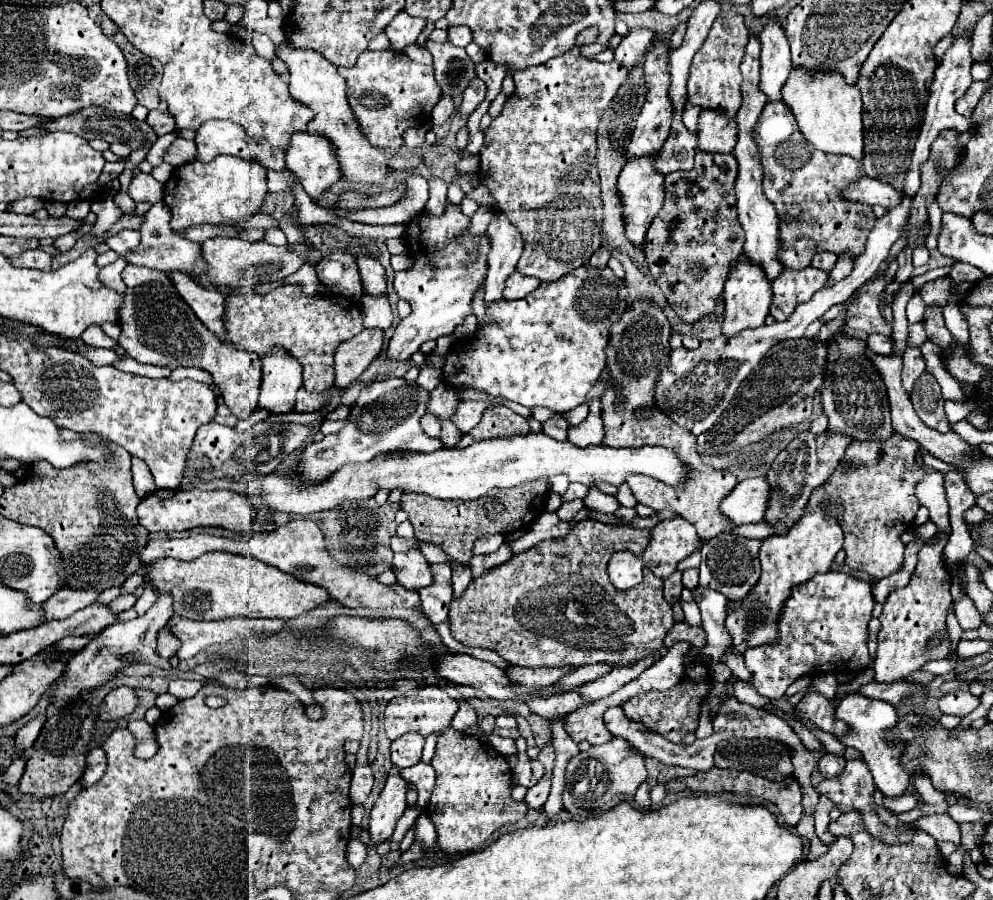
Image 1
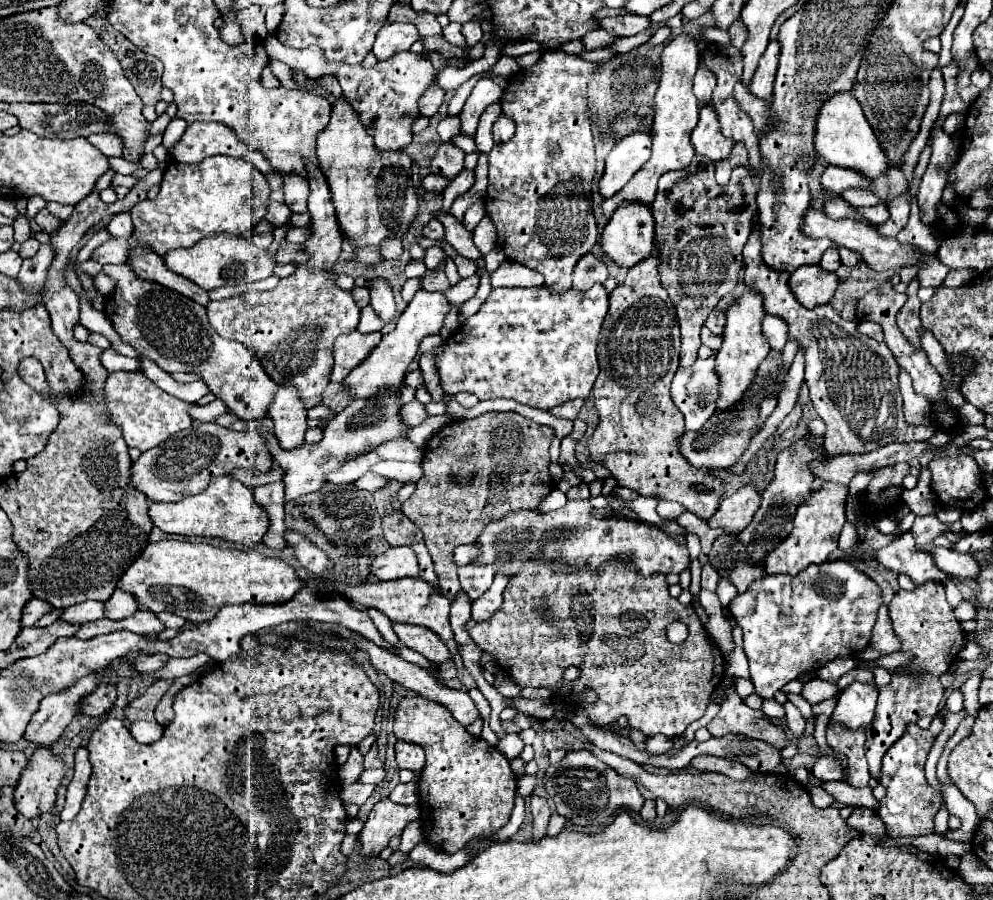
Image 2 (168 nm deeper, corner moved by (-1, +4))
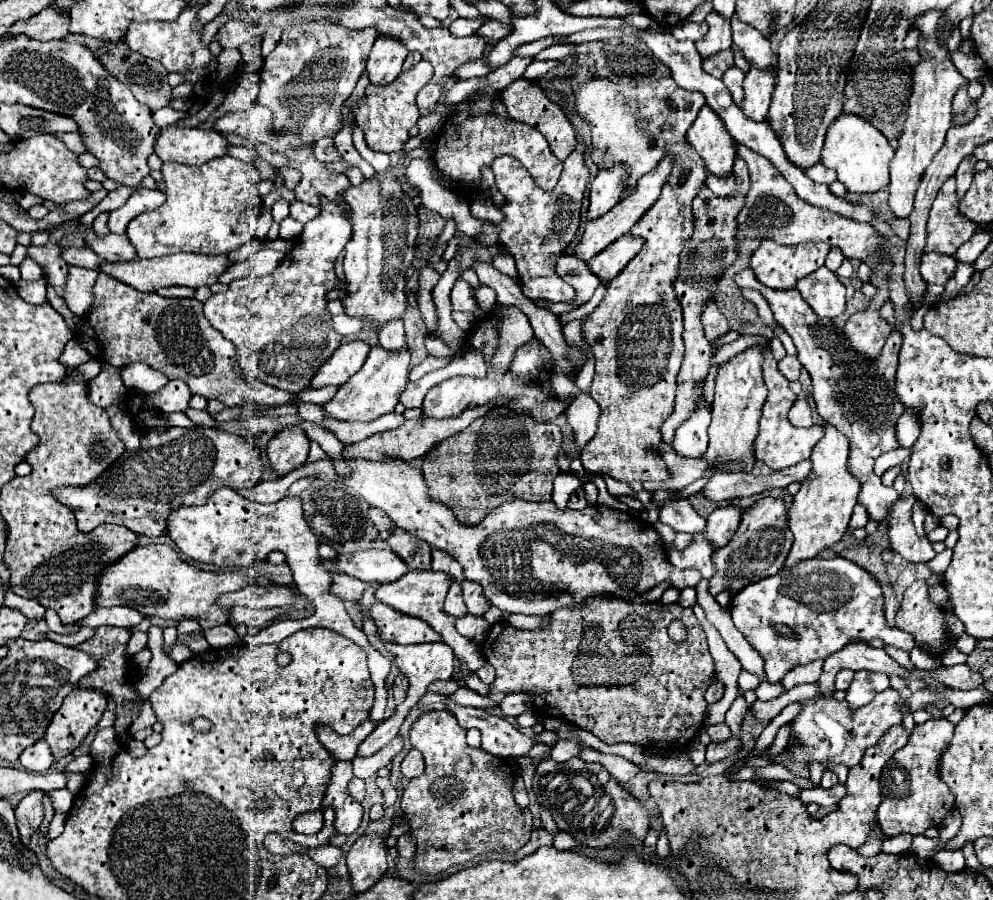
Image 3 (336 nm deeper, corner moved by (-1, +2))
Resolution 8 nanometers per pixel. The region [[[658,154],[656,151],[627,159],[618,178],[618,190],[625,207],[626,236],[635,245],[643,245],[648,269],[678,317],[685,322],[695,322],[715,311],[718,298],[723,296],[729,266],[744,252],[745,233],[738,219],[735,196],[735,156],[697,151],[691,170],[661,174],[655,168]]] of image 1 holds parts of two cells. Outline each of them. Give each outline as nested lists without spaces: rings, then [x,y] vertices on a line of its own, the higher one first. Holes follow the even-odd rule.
[[[659,151],[645,156],[627,159],[618,178],[618,190],[622,196],[625,207],[626,236],[635,245],[643,245],[646,231],[649,229],[652,219],[664,205],[665,200],[665,174],[661,174],[655,168],[655,159]]]
[[[697,151],[694,167],[687,171],[665,174],[664,205],[652,219],[643,242],[648,269],[665,298],[685,322],[706,317],[715,311],[718,298],[723,296],[730,264],[743,253],[745,233],[738,219],[735,196],[736,161],[731,153]]]

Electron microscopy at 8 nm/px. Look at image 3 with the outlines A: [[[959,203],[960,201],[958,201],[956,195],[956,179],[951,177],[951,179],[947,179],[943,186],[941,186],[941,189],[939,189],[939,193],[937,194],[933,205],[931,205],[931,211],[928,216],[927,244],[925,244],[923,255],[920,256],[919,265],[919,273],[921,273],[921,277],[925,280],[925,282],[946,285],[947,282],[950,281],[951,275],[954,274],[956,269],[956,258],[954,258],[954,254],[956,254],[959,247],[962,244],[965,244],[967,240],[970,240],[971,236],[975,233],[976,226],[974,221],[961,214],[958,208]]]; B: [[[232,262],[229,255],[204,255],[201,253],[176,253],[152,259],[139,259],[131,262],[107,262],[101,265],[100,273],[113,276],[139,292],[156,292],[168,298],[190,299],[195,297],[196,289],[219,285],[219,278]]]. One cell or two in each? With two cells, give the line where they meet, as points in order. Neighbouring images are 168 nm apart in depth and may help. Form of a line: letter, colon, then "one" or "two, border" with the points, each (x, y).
A: two, border (924, 253), (936, 251), (953, 257)
B: two, border (195, 289), (186, 285), (170, 285), (161, 286), (156, 291)

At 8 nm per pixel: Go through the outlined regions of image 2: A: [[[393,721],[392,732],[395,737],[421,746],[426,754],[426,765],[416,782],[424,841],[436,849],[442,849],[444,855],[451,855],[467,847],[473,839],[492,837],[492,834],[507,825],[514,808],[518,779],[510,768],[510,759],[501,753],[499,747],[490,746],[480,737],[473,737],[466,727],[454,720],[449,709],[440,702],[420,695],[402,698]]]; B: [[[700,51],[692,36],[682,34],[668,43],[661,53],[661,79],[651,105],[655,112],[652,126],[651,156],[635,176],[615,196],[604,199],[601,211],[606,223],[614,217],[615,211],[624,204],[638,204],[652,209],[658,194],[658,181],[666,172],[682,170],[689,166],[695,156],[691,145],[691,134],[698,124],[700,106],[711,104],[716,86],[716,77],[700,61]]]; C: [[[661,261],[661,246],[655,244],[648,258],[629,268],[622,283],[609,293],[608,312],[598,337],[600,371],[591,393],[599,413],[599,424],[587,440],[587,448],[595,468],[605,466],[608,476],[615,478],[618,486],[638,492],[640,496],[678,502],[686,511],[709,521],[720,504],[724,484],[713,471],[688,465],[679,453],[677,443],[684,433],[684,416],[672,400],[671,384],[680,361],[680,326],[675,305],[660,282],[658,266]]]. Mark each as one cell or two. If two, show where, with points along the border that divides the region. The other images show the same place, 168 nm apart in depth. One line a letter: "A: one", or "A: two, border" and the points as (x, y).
A: one
B: two, border (699, 60), (692, 77), (692, 91), (700, 105)
C: one

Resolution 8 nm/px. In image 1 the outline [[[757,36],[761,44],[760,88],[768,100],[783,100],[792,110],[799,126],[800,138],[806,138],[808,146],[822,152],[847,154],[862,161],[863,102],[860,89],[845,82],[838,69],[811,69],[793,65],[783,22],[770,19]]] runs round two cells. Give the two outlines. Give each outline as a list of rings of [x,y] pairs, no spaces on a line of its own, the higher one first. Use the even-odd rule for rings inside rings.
[[[770,19],[757,36],[761,44],[760,88],[770,102],[780,101],[781,89],[793,68],[783,22]]]
[[[793,65],[781,89],[781,96],[796,117],[800,138],[806,138],[808,146],[822,152],[847,154],[862,161],[863,102],[860,89],[845,82],[843,74],[838,69],[811,69]]]

